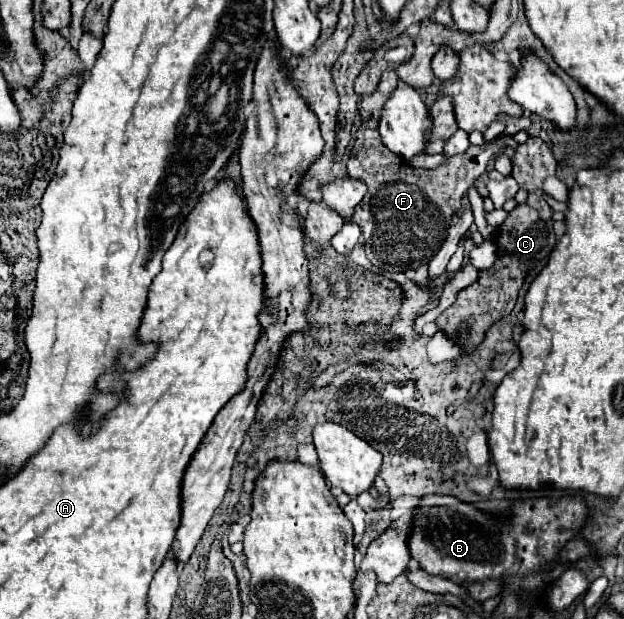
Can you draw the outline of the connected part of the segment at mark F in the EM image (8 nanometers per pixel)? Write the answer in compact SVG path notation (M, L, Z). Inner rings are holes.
M388 70L382 74L378 90L366 98L360 98L358 102L362 126L358 128L348 160L348 174L366 182L368 194L364 202L356 206L352 222L360 226L366 240L366 256L374 266L392 266L392 262L404 262L408 268L418 268L428 264L430 258L442 248L452 224L452 216L462 208L462 196L486 172L488 160L498 156L504 146L514 148L518 142L514 136L502 134L484 146L470 146L466 152L452 156L446 164L434 170L414 168L408 162L396 158L384 146L378 132L384 102L390 98L396 86L398 76L394 70Z

